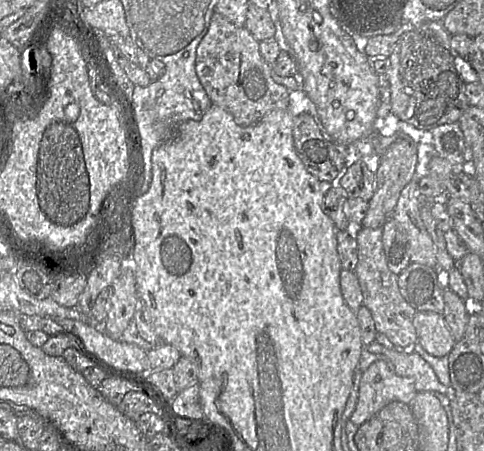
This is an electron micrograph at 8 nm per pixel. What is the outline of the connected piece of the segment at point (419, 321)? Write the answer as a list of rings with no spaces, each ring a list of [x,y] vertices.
[[[416,311],[414,325],[417,342],[429,354],[437,357],[447,356],[456,340],[452,336],[442,313]]]

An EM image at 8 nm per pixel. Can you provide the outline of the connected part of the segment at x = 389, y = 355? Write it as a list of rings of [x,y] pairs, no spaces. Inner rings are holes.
[[[386,349],[382,355],[383,359],[392,364],[396,374],[412,379],[417,393],[442,393],[450,399],[456,394],[450,385],[442,384],[439,381],[429,363],[417,353]]]

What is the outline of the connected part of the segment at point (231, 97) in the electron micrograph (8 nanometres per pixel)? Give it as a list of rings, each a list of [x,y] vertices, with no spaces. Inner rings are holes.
[[[215,12],[209,28],[196,49],[195,70],[199,81],[205,89],[213,105],[228,111],[236,123],[241,126],[250,126],[257,123],[273,110],[287,110],[290,91],[287,87],[276,83],[272,77],[271,65],[265,62],[260,53],[260,42],[245,27],[238,27]]]

